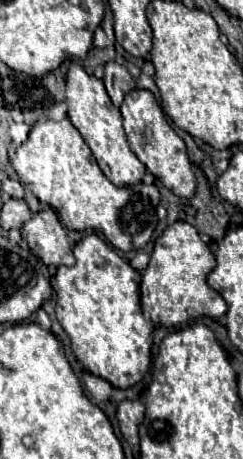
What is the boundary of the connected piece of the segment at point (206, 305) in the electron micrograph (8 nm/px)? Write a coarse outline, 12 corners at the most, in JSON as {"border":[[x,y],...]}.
{"border":[[187,221],[155,241],[141,289],[155,325],[221,317],[215,255]]}

